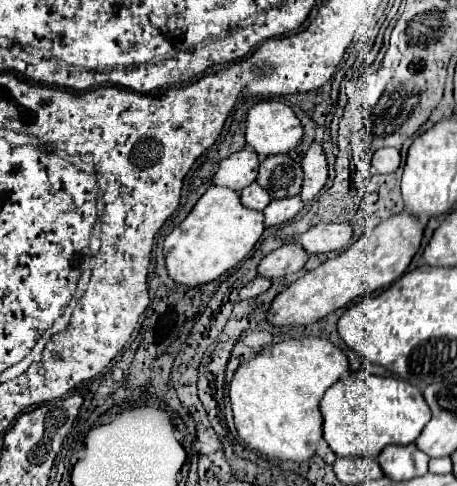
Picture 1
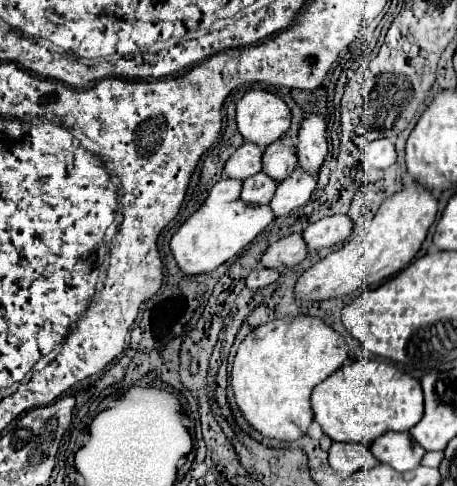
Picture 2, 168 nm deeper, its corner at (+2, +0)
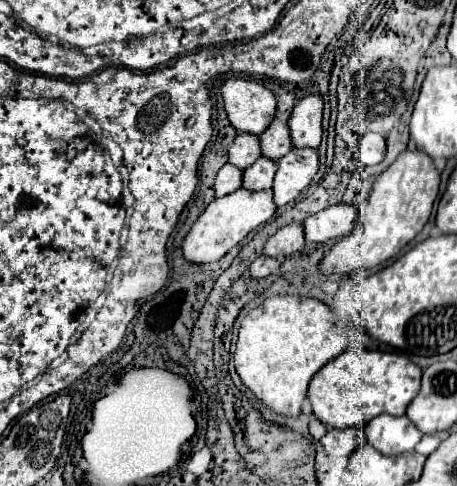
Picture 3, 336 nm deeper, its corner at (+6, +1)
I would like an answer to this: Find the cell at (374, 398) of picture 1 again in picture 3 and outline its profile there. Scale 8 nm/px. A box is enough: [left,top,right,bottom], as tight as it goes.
[309,349,421,427]

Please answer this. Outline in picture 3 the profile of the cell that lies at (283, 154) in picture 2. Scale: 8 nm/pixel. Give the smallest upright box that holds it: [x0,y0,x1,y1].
[259,119,293,159]

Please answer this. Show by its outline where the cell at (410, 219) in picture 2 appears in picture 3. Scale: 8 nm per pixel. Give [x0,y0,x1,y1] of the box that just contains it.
[319,147,439,275]

